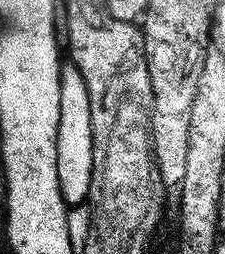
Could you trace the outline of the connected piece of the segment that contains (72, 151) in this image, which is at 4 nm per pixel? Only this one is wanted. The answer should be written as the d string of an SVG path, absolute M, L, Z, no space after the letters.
M72 64L63 65L60 76L60 124L56 128L56 177L60 180L60 192L64 196L67 207L81 207L89 199L92 184L92 108L88 100L88 88L84 84L84 76L80 76L80 72Z

